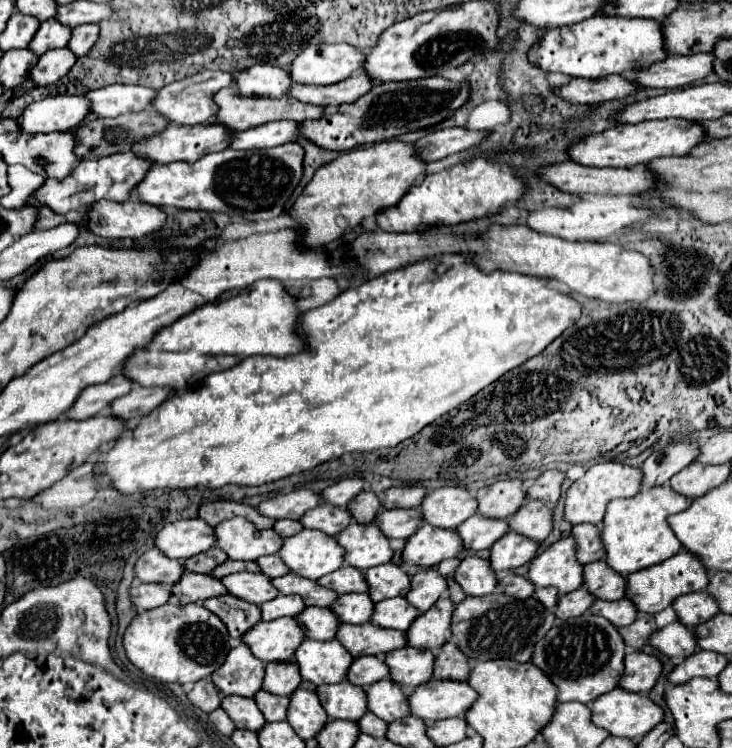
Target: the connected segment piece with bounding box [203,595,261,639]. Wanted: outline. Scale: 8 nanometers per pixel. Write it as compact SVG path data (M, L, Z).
M219 595L211 597L203 603L209 611L213 611L229 629L229 635L233 639L241 639L247 629L255 627L261 617L259 617L259 607L251 605L249 601L243 601L239 597L231 595Z

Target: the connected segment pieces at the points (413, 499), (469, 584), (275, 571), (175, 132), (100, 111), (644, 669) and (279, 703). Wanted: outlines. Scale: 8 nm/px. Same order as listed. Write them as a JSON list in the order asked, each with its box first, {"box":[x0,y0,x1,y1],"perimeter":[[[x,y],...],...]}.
[{"box":[383,485,427,509],"perimeter":[[[403,485],[403,487],[393,487],[387,489],[383,495],[383,507],[393,509],[393,507],[419,507],[423,497],[427,495],[427,489],[423,485]]]},{"box":[455,557,497,597],"perimeter":[[[465,557],[455,571],[455,579],[461,583],[463,591],[473,597],[489,595],[497,589],[497,575],[487,559]]]},{"box":[257,555,291,577],"perimeter":[[[265,555],[265,557],[259,557],[257,563],[261,565],[261,571],[269,577],[281,577],[281,575],[287,575],[291,573],[291,569],[287,569],[287,565],[283,565],[283,559],[277,557],[277,555]]]},{"box":[131,123,231,163],"perimeter":[[[169,123],[167,129],[163,133],[155,133],[155,137],[143,137],[143,141],[135,143],[131,147],[131,151],[137,153],[137,157],[147,157],[151,163],[171,163],[171,161],[197,161],[199,157],[203,157],[203,153],[213,153],[219,149],[227,149],[231,141],[231,133],[227,131],[227,127],[219,125],[219,123],[211,123],[211,125],[193,125],[193,127],[183,127],[183,125],[175,125]]]},{"box":[85,85,155,117],"perimeter":[[[107,85],[85,93],[91,101],[91,113],[95,117],[119,117],[131,111],[143,111],[151,107],[155,89],[141,85]]]},{"box":[619,651,663,693],"perimeter":[[[633,651],[625,657],[625,675],[619,681],[619,687],[637,693],[649,693],[655,687],[661,673],[663,673],[663,663],[659,661],[657,655]]]},{"box":[255,691,289,721],"perimeter":[[[259,691],[255,695],[255,701],[259,705],[259,709],[263,711],[267,721],[285,721],[287,719],[287,705],[289,705],[289,697],[281,697],[281,695],[273,695],[267,691]]]}]

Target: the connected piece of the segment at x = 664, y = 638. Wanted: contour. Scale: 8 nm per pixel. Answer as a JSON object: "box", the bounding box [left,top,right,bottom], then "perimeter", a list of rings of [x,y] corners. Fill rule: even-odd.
{"box":[649,621,699,659],"perimeter":[[[679,621],[653,633],[649,643],[671,659],[685,659],[699,649],[699,645],[695,645],[695,631]]]}

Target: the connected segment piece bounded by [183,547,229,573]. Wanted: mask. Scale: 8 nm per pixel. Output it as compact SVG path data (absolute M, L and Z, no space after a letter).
M213 547L213 549L209 549L209 551L205 551L205 553L199 553L199 555L191 557L191 559L187 559L183 565L185 565L187 571L211 573L211 569L215 569L217 565L221 565L221 563L227 561L227 559L229 559L229 557L225 557L219 547Z

